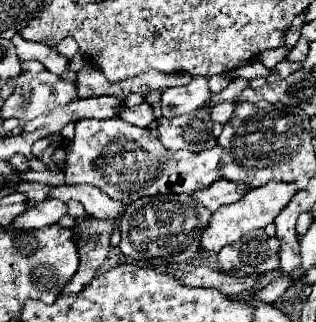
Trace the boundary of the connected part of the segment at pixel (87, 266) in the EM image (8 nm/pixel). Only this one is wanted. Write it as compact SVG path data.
M93 215L75 219L71 239L79 251L79 269L73 279L63 287L61 295L79 295L87 283L95 277L101 263L107 259L111 249L111 235L119 219L97 219Z

